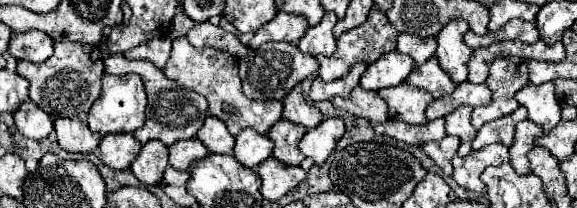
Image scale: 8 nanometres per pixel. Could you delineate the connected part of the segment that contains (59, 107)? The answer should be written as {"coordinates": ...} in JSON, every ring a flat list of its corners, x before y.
{"coordinates":[[61,41,61,43,55,43,53,57,49,57,43,63,19,61,17,73,31,83,29,87,31,101,37,103,49,117,77,117,81,113,87,113,101,95,103,59,97,47]]}

